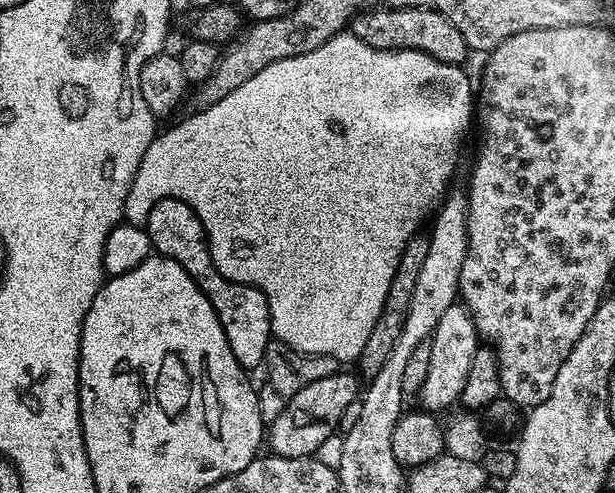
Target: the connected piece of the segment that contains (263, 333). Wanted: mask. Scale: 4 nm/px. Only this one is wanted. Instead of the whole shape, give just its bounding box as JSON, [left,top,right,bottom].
[145,198,273,372]

